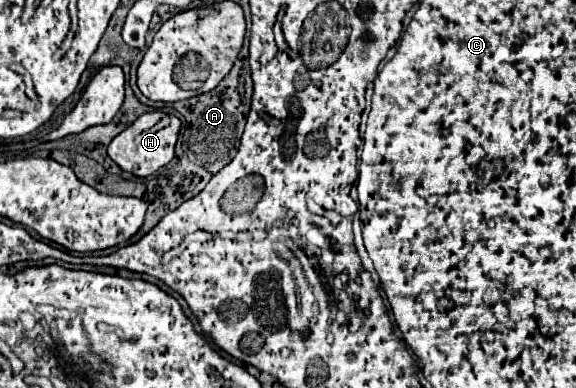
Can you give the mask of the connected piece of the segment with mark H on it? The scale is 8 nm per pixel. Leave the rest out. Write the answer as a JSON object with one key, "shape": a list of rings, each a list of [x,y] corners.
{"shape":[[[151,112],[151,114],[143,114],[139,116],[129,128],[125,128],[121,134],[117,134],[113,138],[113,142],[109,144],[109,156],[111,160],[123,170],[123,172],[131,172],[135,176],[151,176],[153,172],[157,172],[159,168],[163,168],[165,164],[169,164],[175,156],[175,142],[179,138],[179,118],[171,116],[171,114],[163,114],[163,112]]]}

